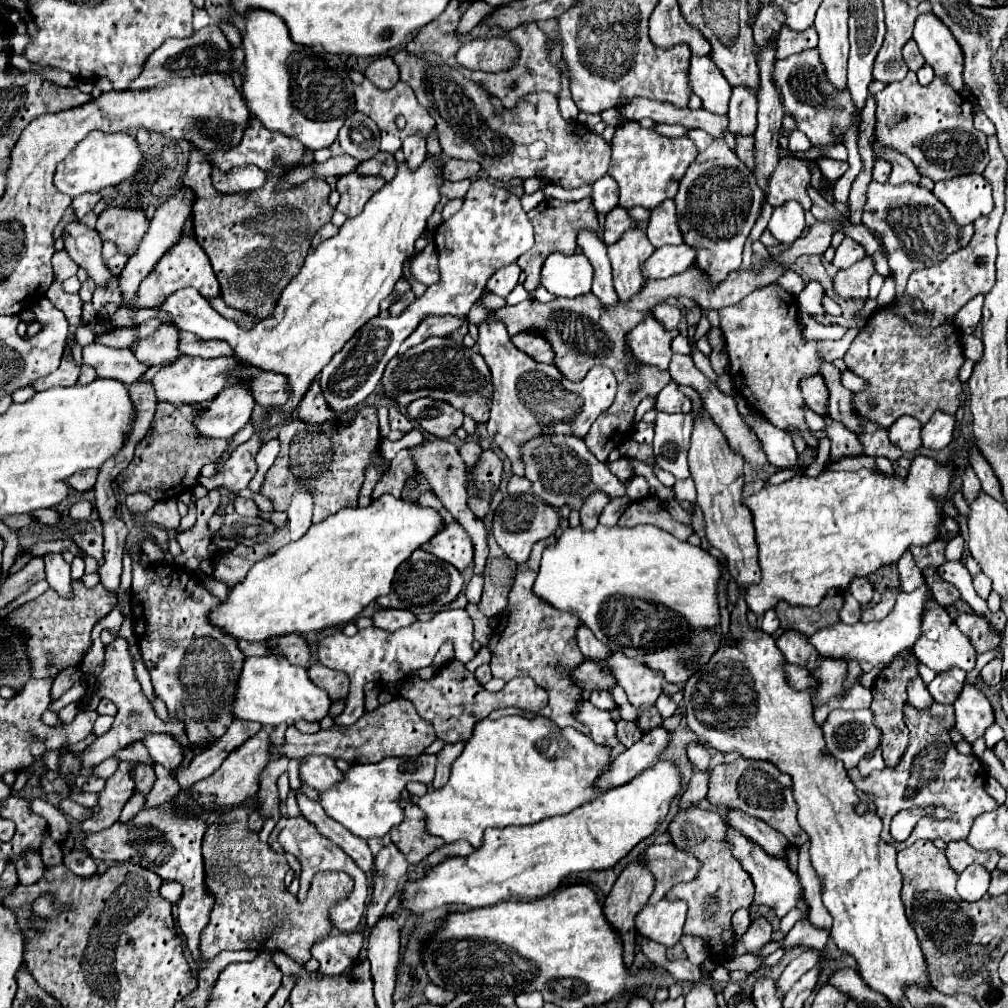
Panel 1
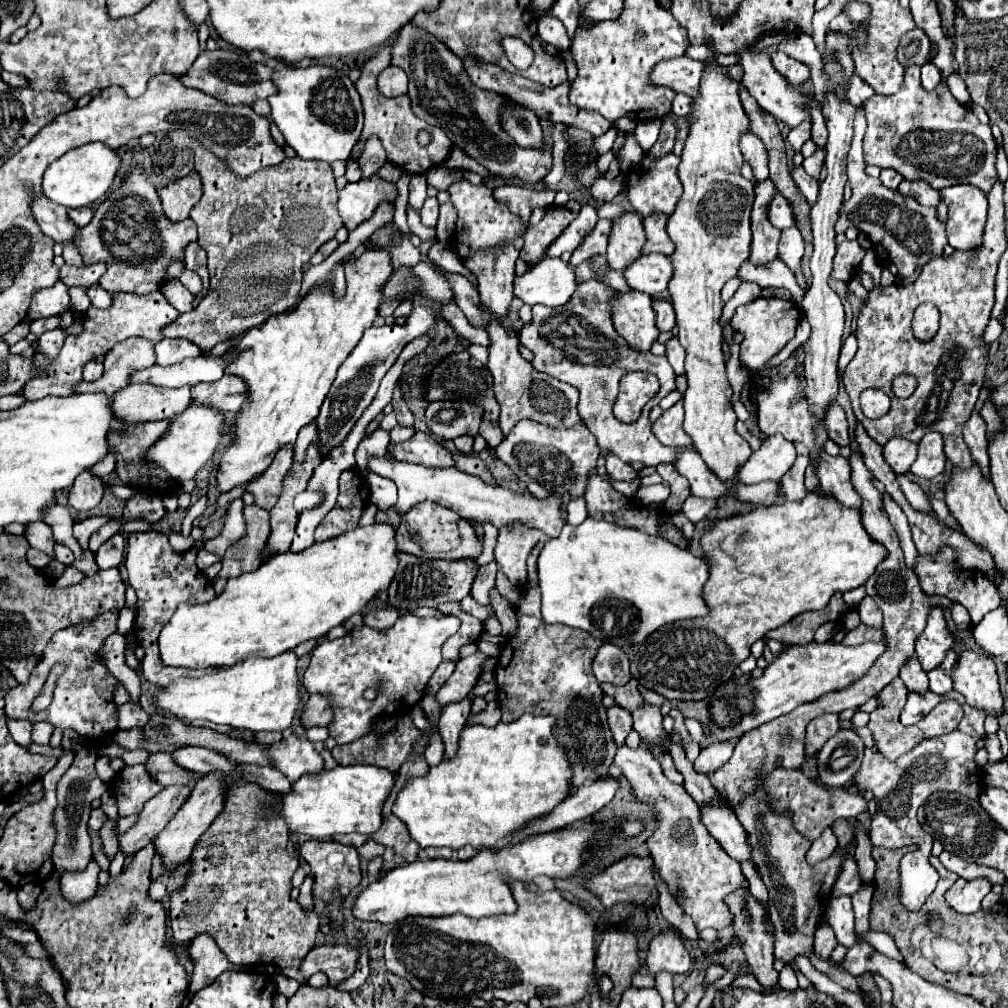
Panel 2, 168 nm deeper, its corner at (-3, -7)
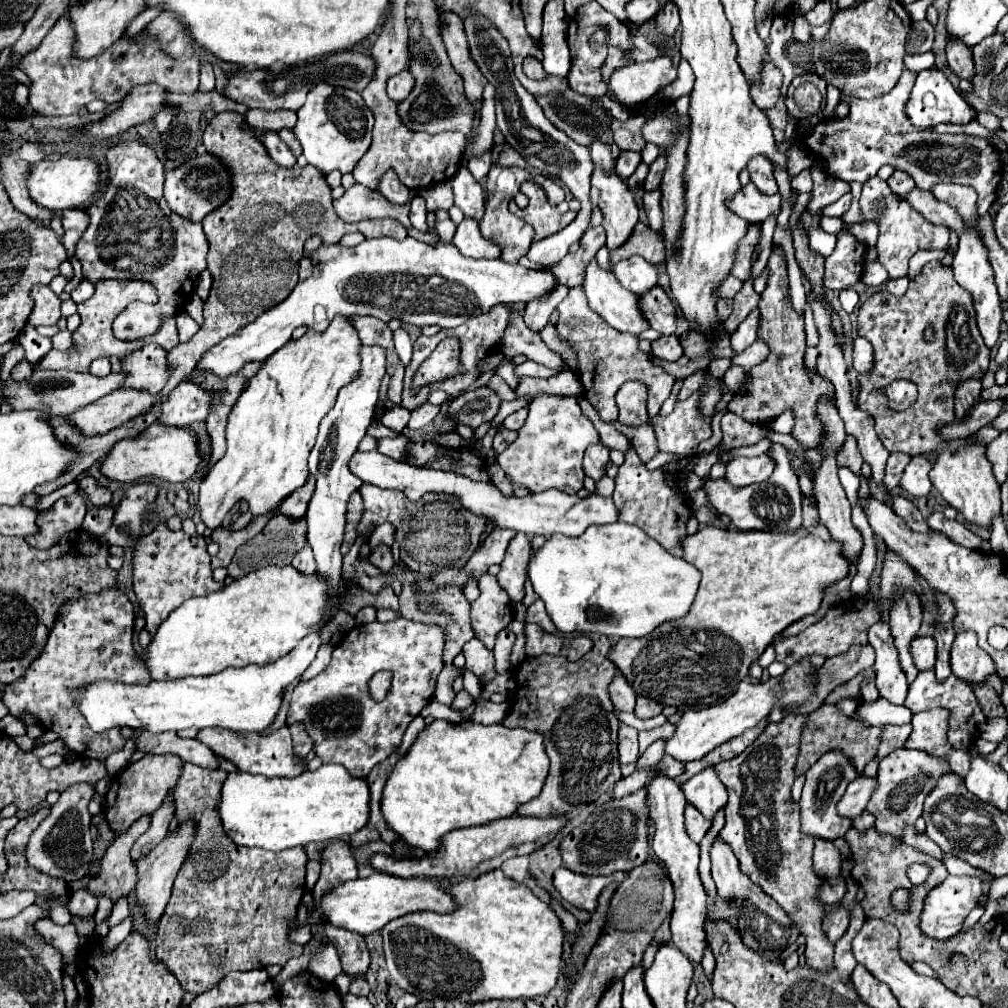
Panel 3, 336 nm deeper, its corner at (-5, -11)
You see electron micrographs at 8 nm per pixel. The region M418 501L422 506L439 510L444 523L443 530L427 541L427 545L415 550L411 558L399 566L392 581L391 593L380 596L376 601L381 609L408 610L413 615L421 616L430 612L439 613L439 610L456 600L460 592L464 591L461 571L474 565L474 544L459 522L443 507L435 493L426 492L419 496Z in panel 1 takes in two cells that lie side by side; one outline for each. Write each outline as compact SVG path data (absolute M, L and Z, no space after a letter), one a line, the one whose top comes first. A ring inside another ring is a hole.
M432 491L426 492L419 496L418 501L422 506L439 510L444 523L443 530L434 535L431 540L427 541L427 545L421 548L460 571L474 565L474 544L471 537L443 507L443 503L439 501L436 494Z
M419 548L397 569L392 581L391 593L380 596L376 601L381 609L408 610L417 616L430 612L439 613L439 610L456 600L460 592L464 591L464 578L461 573L444 560L439 560L430 552Z

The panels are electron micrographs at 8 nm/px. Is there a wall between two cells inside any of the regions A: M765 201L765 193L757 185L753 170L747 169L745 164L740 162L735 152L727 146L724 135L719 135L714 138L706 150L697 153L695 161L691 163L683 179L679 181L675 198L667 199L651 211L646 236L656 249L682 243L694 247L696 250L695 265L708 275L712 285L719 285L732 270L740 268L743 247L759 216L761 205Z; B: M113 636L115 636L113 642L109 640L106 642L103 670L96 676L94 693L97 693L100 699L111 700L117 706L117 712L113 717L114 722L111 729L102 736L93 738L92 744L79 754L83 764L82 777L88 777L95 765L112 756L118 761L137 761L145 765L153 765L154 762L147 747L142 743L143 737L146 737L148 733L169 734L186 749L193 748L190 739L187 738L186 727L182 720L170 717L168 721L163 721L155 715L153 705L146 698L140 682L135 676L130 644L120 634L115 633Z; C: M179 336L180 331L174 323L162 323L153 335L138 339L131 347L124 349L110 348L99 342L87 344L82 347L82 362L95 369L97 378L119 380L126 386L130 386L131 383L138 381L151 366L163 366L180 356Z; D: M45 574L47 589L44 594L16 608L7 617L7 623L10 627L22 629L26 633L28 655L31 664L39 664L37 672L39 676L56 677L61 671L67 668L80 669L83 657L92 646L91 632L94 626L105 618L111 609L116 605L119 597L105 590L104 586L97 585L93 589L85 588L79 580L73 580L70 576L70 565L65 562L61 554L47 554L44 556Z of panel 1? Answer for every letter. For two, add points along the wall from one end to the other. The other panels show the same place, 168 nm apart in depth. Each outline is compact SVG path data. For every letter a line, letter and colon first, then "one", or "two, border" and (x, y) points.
A: two, border (674, 199), (676, 219), (684, 242)
B: two, border (141, 741), (132, 741), (113, 756)
C: two, border (131, 347), (134, 355), (140, 361), (150, 366)
D: two, border (73, 580), (71, 582), (73, 594), (69, 598), (62, 597), (51, 588), (47, 588)

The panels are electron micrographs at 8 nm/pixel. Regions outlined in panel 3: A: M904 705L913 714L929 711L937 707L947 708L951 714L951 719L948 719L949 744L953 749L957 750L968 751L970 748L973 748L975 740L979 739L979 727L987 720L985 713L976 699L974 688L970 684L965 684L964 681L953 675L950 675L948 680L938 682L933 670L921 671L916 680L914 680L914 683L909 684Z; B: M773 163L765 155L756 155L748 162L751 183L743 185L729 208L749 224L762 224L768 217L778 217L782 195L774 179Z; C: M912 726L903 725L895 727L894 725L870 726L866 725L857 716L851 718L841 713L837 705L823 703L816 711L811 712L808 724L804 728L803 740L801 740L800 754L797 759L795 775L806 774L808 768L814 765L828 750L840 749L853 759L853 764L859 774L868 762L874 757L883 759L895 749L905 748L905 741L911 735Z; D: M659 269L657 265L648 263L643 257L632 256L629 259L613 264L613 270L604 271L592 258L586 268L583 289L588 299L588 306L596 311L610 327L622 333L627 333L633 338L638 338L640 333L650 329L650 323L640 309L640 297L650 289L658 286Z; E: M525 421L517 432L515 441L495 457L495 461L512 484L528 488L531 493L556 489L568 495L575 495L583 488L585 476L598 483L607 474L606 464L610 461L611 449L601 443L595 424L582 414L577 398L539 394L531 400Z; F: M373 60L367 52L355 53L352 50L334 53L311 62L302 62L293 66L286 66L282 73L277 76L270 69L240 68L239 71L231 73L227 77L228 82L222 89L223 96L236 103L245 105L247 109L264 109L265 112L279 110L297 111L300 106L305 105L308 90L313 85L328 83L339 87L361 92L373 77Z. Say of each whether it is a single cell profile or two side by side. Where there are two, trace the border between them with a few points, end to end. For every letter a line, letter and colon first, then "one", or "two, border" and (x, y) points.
A: one
B: two, border (751, 181), (766, 194), (777, 192)
C: two, border (883, 726), (880, 741), (877, 756)
D: two, border (610, 272), (625, 288), (640, 296)
E: two, border (600, 442), (592, 443), (582, 455), (582, 472), (585, 475)
F: one

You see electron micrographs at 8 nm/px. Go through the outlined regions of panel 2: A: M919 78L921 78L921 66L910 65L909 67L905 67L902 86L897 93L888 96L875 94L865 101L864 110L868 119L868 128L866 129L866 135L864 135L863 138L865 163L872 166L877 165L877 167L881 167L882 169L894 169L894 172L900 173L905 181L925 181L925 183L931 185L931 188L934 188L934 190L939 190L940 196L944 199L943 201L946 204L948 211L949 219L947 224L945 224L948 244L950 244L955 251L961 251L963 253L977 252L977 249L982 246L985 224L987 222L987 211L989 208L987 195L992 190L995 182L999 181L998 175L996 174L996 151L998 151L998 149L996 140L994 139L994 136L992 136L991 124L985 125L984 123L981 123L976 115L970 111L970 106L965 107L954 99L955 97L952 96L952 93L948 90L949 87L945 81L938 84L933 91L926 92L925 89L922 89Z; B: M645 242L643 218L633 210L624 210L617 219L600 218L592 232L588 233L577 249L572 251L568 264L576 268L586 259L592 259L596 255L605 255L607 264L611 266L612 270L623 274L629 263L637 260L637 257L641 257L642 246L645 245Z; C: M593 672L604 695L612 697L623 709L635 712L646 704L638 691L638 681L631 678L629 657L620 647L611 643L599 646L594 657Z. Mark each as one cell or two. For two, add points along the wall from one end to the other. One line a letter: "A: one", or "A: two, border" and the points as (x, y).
A: two, border (939, 190), (952, 184), (968, 183), (977, 186), (986, 195)
B: two, border (611, 220), (607, 237), (605, 254)
C: two, border (631, 678), (628, 682), (620, 685), (608, 682), (601, 684)

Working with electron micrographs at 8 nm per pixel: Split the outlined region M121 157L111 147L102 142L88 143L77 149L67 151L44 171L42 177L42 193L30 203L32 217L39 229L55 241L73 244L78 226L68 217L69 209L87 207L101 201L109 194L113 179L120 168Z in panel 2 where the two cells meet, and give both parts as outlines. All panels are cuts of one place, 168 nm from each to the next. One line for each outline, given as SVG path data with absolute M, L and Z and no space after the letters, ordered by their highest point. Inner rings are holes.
M102 142L88 143L67 151L44 171L42 193L67 209L87 207L109 194L113 179L120 168L121 157Z
M39 195L30 203L32 217L39 225L39 229L55 241L64 244L73 244L74 236L78 231L78 226L68 217L68 209L54 201L50 201L45 195Z

